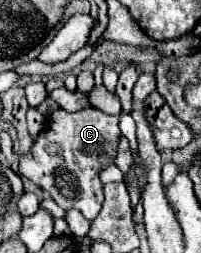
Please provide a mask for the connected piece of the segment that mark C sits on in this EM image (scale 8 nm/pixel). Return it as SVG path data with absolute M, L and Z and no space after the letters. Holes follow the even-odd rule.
M85 108L75 114L69 114L65 110L53 112L47 118L47 124L37 142L33 144L31 154L23 156L23 160L19 162L19 174L33 180L49 194L51 188L59 188L57 204L61 208L77 208L87 220L95 220L103 204L99 172L115 160L115 148L121 136L117 124L119 116L107 116L97 108ZM63 172L67 172L71 178L59 176Z

